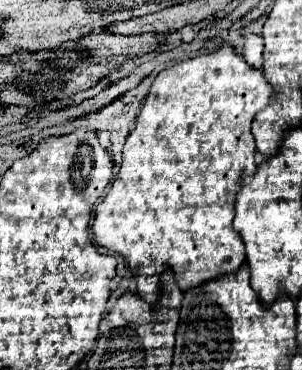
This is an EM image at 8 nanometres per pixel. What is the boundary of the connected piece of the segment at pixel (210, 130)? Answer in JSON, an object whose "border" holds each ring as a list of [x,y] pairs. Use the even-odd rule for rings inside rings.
{"border":[[[221,46],[221,48],[215,48],[213,52],[209,52],[205,56],[197,56],[197,58],[179,62],[173,68],[167,68],[165,72],[159,72],[159,76],[155,78],[155,82],[151,86],[151,92],[147,94],[147,98],[143,102],[141,114],[137,118],[137,126],[129,134],[129,138],[125,142],[123,162],[121,162],[119,174],[115,176],[107,196],[97,206],[97,214],[95,214],[93,226],[91,226],[93,240],[99,246],[103,246],[103,248],[107,248],[107,250],[111,250],[115,254],[121,254],[125,258],[127,266],[131,268],[133,276],[137,278],[137,294],[147,304],[155,306],[159,302],[159,298],[161,298],[161,280],[159,280],[159,276],[165,270],[173,270],[179,290],[185,292],[185,290],[193,290],[193,286],[201,286],[201,282],[209,282],[209,278],[221,278],[225,274],[235,274],[241,268],[241,264],[245,262],[245,246],[243,246],[239,234],[233,230],[235,196],[237,196],[237,190],[241,190],[241,186],[249,184],[249,178],[253,178],[253,174],[257,170],[257,164],[255,164],[255,152],[257,150],[255,150],[255,142],[253,142],[253,134],[251,134],[251,122],[253,122],[255,114],[269,104],[269,100],[271,100],[271,86],[265,80],[263,72],[251,68],[245,62],[245,58],[231,46]]]}

